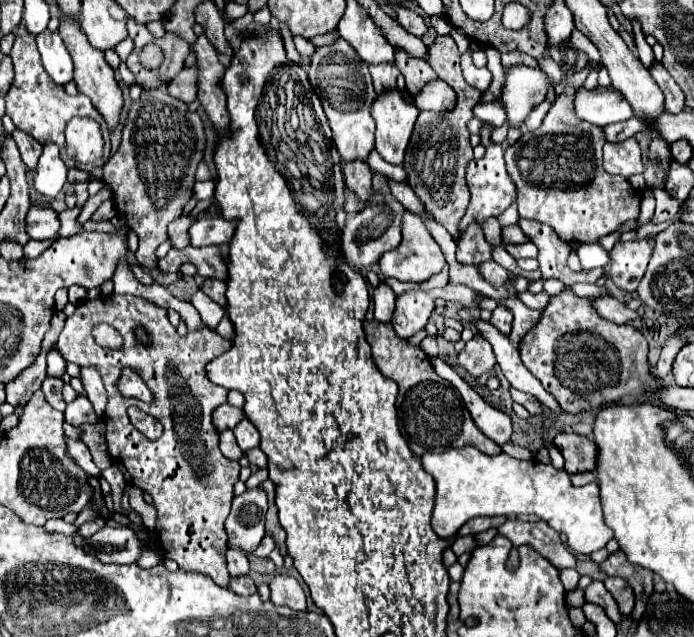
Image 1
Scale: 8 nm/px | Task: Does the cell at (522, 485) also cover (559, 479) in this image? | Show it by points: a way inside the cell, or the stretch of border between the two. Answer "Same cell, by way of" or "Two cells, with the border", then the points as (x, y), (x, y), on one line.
Same cell, by way of (526, 477)

